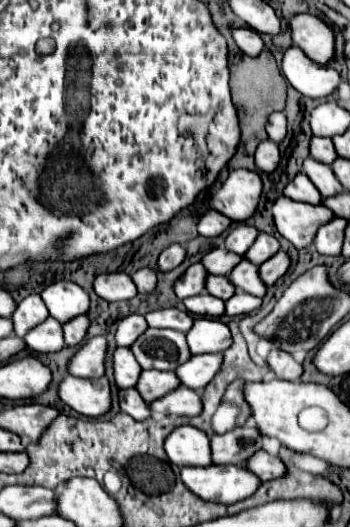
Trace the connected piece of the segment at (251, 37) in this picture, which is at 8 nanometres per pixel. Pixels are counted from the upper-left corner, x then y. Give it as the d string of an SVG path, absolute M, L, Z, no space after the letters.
M239 27L239 29L231 29L231 37L235 41L235 45L249 57L255 57L261 53L263 49L263 41L259 37L259 33L251 31L249 27Z

